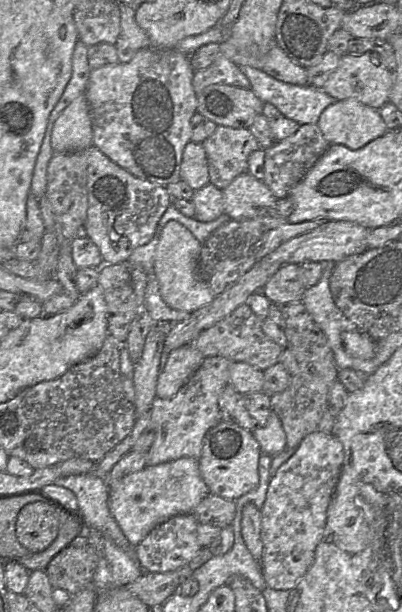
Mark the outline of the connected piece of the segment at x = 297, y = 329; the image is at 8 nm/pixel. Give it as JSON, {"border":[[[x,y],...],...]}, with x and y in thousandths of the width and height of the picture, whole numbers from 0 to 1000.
{"border":[[[764,510],[716,518],[706,547],[714,569],[739,590],[741,608],[726,613],[724,624],[709,637],[674,645],[674,662],[699,685],[714,732],[739,732],[769,709],[828,708],[836,685],[818,670],[816,641],[821,631],[841,619],[843,603],[811,546]]]}

